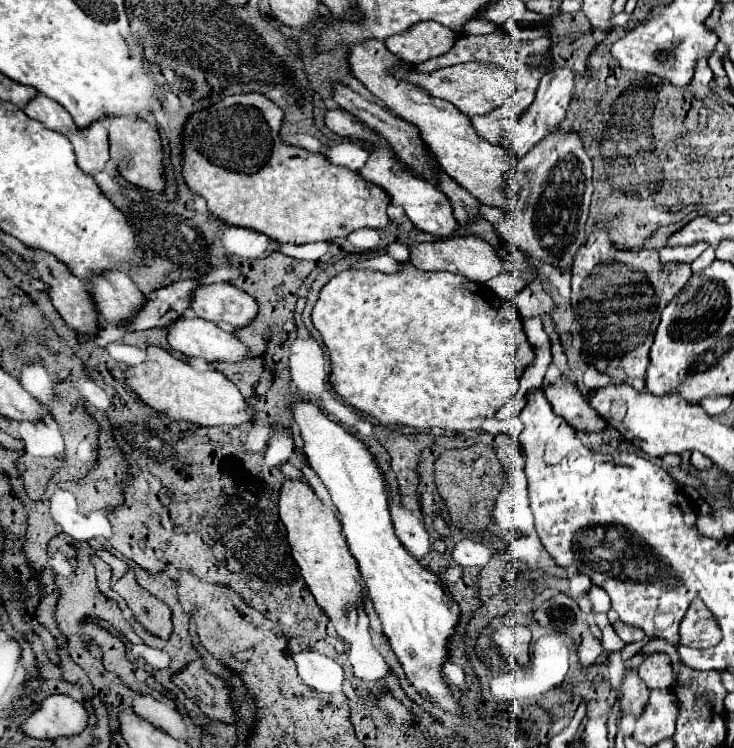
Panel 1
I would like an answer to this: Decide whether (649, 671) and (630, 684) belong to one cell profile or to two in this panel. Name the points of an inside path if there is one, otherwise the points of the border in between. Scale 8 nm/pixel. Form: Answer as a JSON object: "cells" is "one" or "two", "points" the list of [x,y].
{"cells":"two","points":[[638,668],[640,679],[643,680],[643,682],[645,682],[645,684],[647,684],[647,686],[652,691]]}

